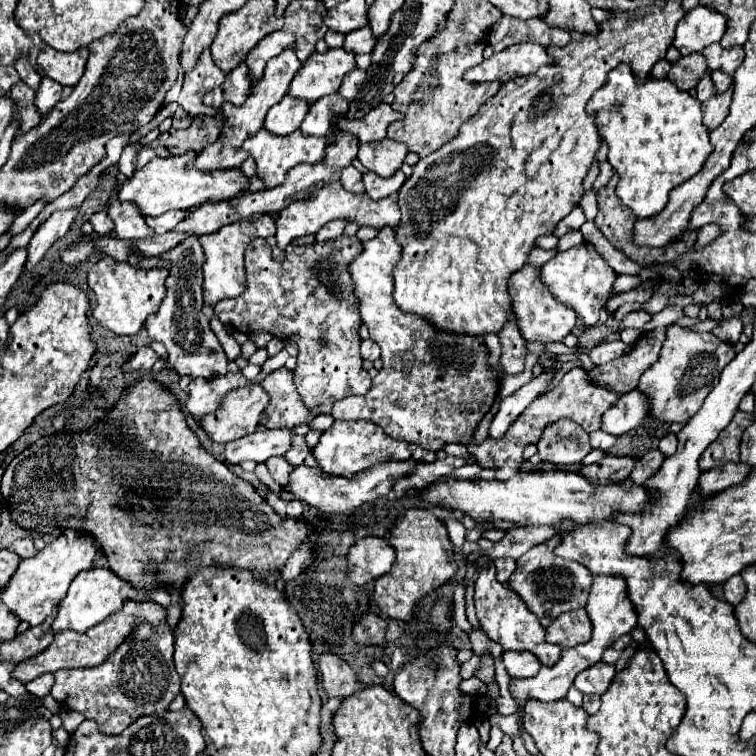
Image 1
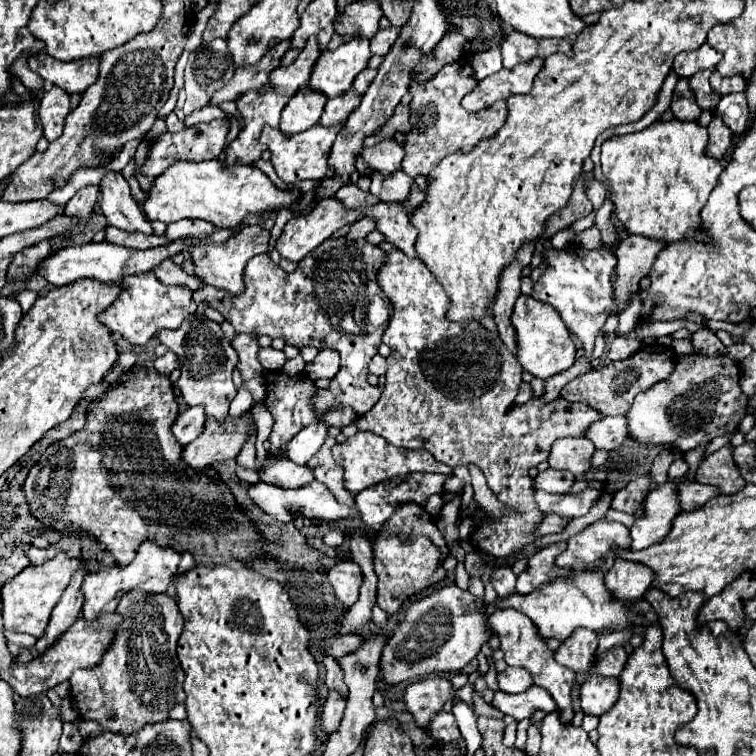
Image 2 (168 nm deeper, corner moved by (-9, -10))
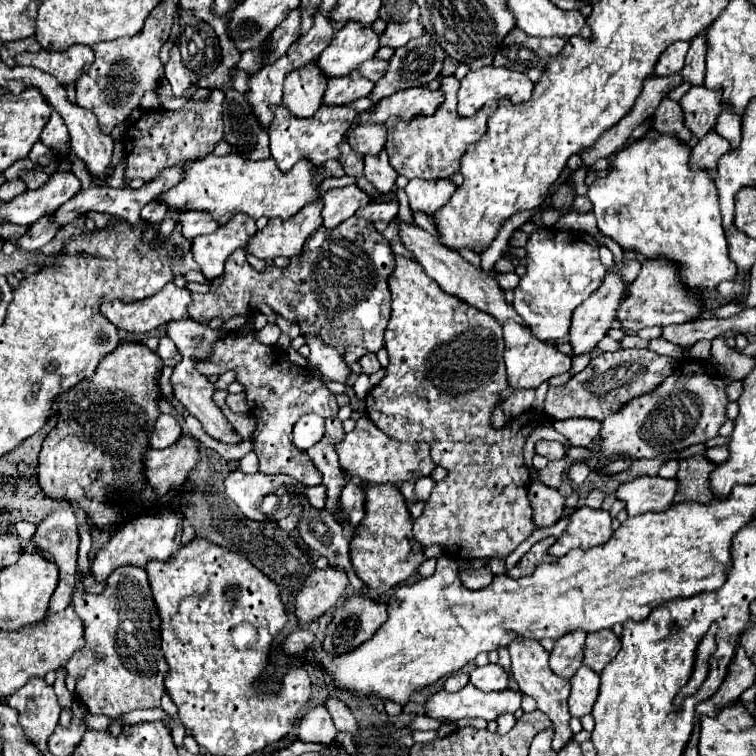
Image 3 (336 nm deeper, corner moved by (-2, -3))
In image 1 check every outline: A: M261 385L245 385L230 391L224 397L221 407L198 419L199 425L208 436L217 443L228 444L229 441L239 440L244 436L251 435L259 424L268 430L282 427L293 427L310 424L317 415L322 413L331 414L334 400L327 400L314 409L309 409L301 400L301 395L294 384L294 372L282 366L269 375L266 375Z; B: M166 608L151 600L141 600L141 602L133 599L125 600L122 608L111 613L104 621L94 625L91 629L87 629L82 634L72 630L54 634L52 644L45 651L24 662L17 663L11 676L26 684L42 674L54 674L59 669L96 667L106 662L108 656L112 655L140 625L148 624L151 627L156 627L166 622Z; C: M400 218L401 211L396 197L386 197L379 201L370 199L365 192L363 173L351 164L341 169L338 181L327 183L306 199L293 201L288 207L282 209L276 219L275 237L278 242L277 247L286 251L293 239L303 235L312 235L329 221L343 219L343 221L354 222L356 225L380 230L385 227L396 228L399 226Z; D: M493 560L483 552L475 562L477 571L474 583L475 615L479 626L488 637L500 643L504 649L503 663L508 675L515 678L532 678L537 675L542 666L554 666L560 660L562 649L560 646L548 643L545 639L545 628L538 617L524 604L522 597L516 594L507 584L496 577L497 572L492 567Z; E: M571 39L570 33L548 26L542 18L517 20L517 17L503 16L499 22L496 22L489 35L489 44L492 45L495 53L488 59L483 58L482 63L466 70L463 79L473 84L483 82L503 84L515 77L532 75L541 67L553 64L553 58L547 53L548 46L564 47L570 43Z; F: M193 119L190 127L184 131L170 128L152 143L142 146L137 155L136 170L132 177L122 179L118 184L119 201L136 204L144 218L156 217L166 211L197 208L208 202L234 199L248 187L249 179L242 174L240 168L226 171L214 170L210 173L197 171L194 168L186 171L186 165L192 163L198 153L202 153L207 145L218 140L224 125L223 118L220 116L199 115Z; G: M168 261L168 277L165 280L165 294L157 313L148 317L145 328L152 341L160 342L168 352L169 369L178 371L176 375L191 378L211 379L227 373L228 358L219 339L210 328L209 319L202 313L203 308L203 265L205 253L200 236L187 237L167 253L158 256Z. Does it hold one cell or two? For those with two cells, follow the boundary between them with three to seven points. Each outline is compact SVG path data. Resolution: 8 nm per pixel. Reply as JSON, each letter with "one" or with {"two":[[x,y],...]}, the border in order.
{"A":{"two":[[261,383],[268,395],[268,402],[260,414],[259,423]]},"B":"one","C":{"two":[[340,180],[340,183],[348,191],[355,193],[364,192]]},"D":{"two":[[504,651],[506,649],[525,649],[531,651],[543,665]]},"E":{"two":[[546,48],[537,42],[525,41],[509,44],[495,52]]},"F":{"two":[[197,153],[190,150],[183,154],[158,156],[152,158],[141,167],[136,168]]},"G":"one"}

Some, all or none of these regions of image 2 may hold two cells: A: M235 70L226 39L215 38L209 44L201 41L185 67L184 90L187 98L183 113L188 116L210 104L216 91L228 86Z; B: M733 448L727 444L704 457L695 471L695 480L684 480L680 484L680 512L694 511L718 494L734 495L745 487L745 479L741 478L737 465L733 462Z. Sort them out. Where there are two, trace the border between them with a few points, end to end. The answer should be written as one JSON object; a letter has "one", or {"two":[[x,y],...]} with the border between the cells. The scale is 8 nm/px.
{"A":"one","B":{"two":[[694,480],[714,486],[718,493]]}}

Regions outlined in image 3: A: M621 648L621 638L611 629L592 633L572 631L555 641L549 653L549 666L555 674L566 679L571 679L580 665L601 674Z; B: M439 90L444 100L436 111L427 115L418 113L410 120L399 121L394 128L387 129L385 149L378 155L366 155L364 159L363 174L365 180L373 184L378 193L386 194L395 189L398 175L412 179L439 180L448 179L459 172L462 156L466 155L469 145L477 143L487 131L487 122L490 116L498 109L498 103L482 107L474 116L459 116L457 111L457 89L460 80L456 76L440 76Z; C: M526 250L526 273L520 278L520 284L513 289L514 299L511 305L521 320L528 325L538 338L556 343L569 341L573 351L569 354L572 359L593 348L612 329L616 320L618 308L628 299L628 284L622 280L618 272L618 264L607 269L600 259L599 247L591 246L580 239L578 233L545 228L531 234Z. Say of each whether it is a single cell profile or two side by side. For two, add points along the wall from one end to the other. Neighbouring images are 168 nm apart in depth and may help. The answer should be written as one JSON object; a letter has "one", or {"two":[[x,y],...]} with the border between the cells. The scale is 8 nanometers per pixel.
{"A":{"two":[[588,633],[583,645],[583,664]]},"B":{"two":[[385,149],[390,166],[398,174]]},"C":{"two":[[607,269],[601,284],[573,310],[568,340]]}}

